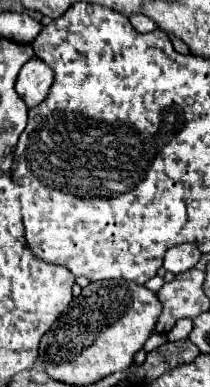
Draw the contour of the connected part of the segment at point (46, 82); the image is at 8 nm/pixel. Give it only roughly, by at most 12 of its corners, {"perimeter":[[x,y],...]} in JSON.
{"perimeter":[[34,57],[20,69],[16,93],[32,109],[46,99],[52,69]]}

